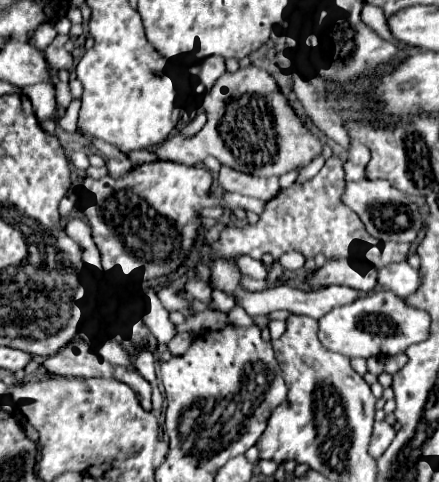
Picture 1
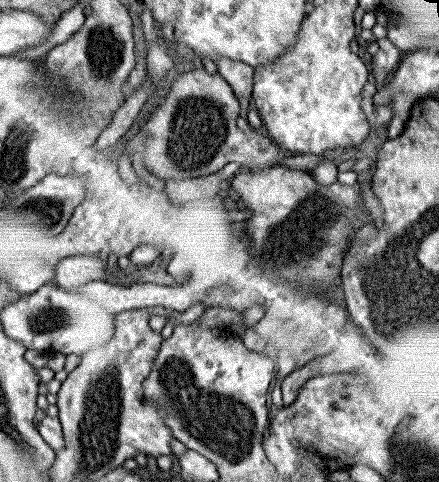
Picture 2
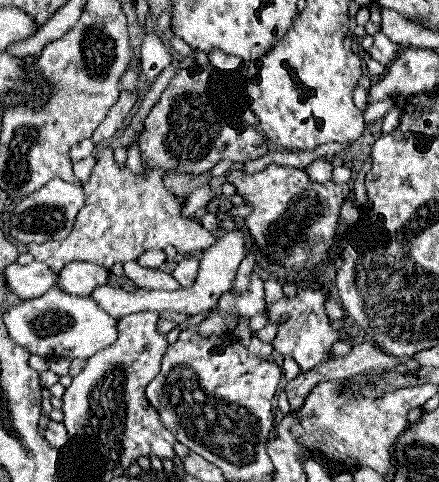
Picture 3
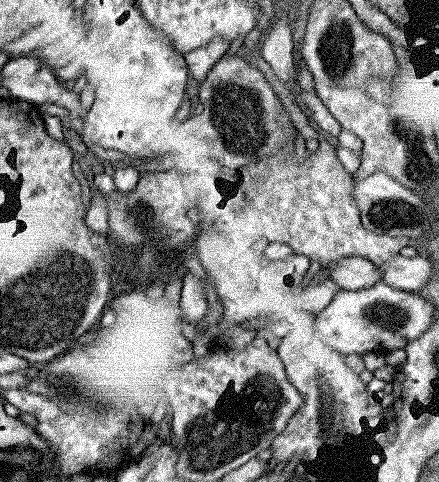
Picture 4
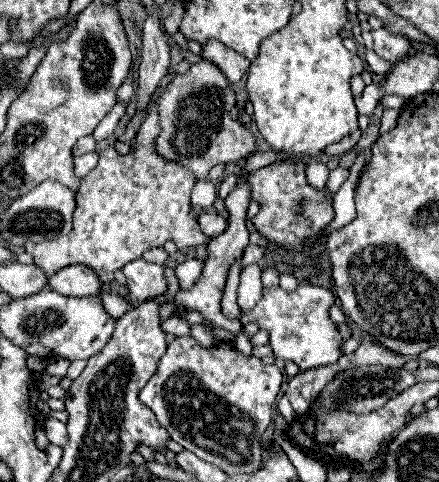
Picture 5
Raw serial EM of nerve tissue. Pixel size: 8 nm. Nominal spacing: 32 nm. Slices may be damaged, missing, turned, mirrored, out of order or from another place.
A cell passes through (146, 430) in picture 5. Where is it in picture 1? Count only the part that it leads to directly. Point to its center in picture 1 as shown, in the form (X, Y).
(327, 422)

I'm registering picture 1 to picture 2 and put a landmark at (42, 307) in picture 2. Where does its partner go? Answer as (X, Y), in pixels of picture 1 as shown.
(390, 311)

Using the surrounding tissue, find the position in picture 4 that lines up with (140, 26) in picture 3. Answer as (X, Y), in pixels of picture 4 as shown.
(293, 19)

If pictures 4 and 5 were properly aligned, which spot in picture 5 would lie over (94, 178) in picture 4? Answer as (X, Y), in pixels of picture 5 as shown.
(349, 171)

